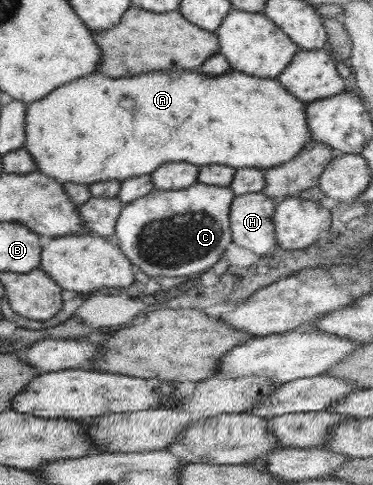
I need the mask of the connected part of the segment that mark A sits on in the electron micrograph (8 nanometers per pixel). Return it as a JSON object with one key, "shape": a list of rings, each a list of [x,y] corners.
{"shape":[[[231,69],[228,73],[219,76],[202,76],[200,71],[155,71],[138,74],[138,76],[125,76],[110,78],[100,73],[93,73],[76,80],[72,80],[55,88],[40,100],[26,104],[27,124],[24,148],[28,150],[38,171],[54,178],[56,182],[64,185],[68,182],[91,185],[106,180],[122,182],[128,178],[152,174],[160,165],[168,161],[182,161],[201,167],[204,165],[221,164],[235,169],[258,168],[266,170],[273,166],[280,166],[292,160],[312,140],[312,133],[308,129],[306,118],[307,103],[290,94],[277,79],[258,78]]]}

